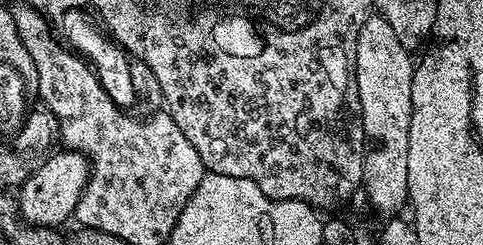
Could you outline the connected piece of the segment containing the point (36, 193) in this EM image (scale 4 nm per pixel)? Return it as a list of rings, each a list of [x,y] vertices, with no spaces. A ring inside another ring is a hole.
[[[61,150],[47,155],[40,170],[32,172],[16,192],[18,211],[25,223],[31,226],[62,226],[73,217],[74,208],[80,202],[83,190],[92,171],[89,159],[81,152]]]

